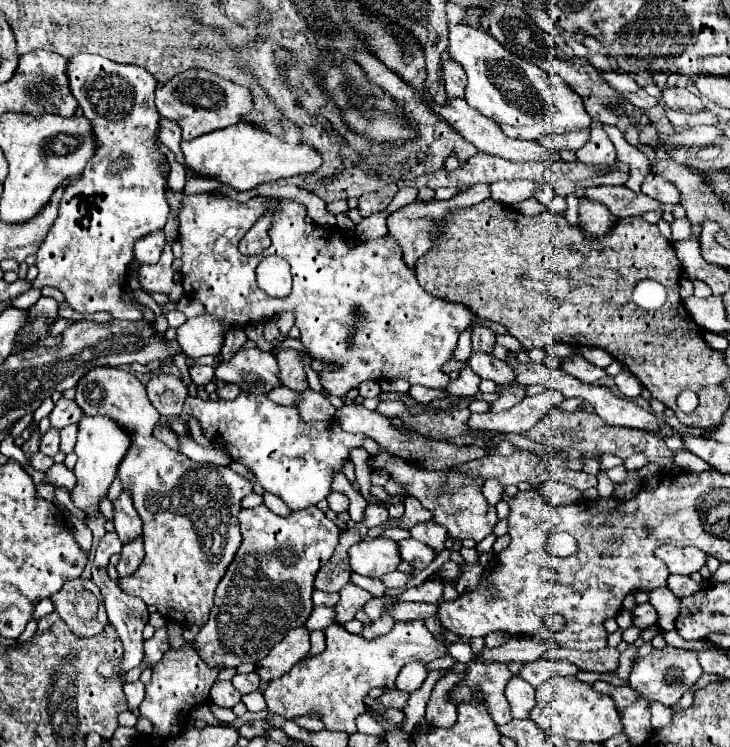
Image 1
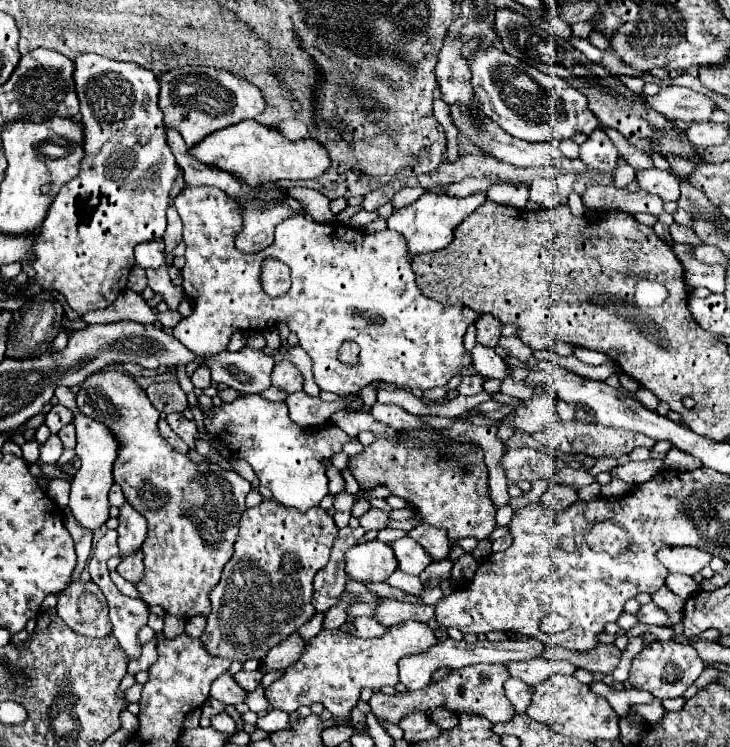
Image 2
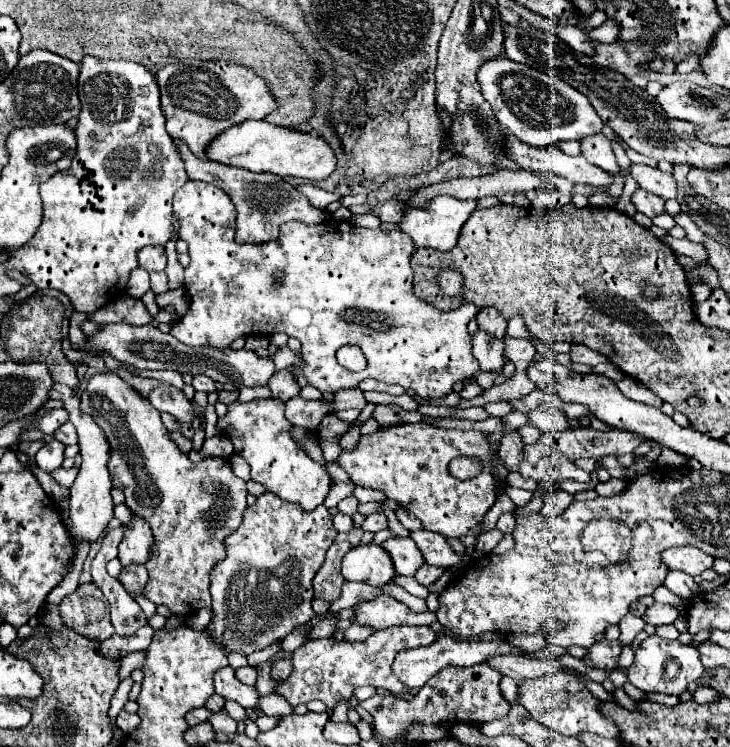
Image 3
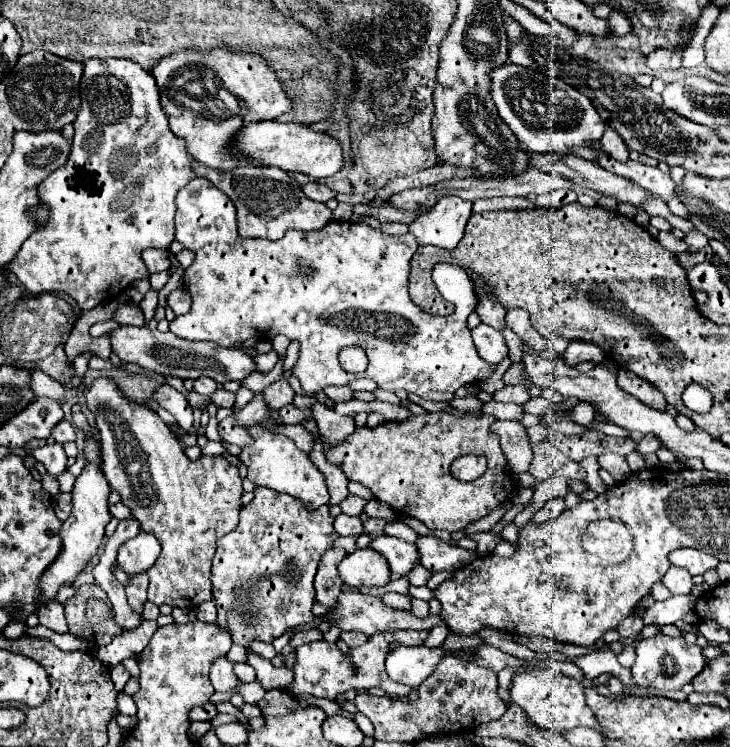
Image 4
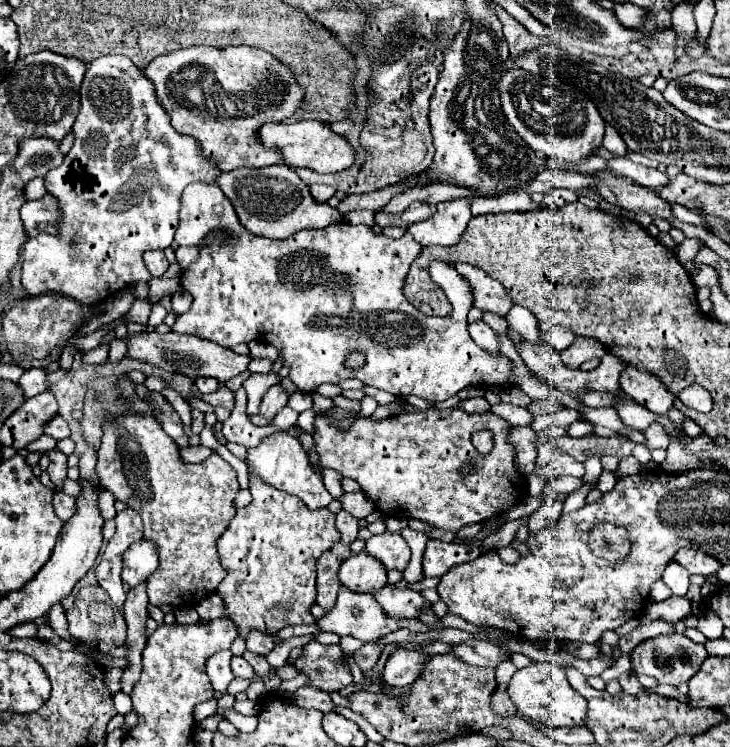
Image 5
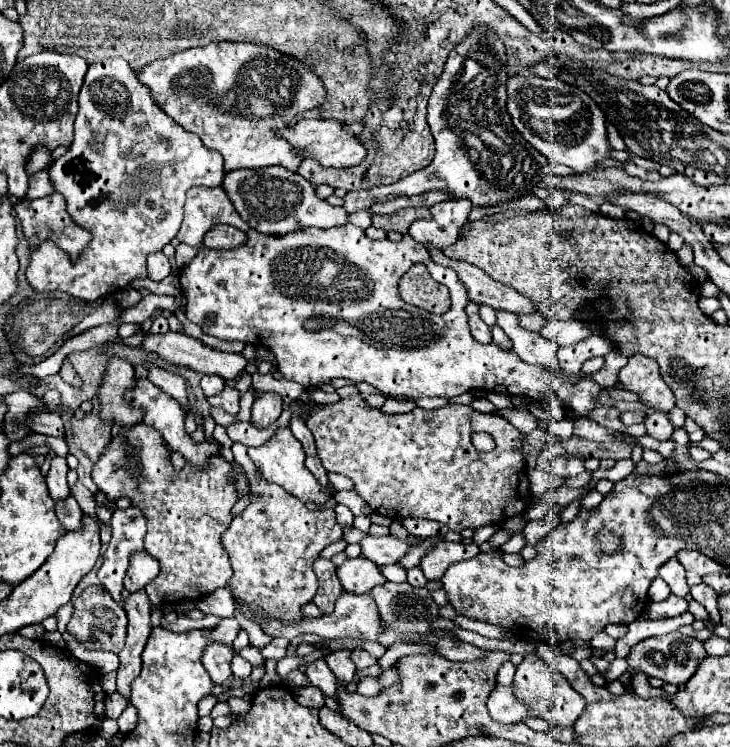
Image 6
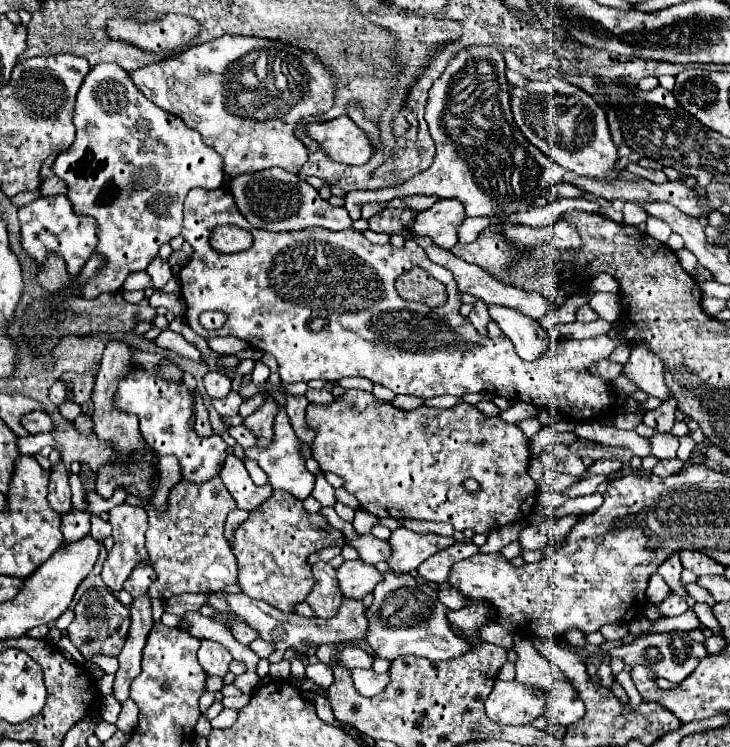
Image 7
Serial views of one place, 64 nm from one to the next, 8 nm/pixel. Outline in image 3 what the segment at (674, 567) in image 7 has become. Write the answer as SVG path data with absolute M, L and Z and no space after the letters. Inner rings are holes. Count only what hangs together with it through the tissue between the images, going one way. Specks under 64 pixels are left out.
M670 570L664 580L664 586L680 598L694 598L696 594L700 594L700 586L692 580L692 576L680 570Z

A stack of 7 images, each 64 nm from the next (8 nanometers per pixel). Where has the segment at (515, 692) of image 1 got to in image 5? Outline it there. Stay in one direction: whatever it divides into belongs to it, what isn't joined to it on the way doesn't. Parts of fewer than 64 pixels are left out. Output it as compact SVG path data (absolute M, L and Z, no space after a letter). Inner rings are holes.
M504 660L504 662L500 662L500 666L496 668L496 682L498 682L498 688L508 688L508 684L510 684L510 680L512 680L512 676L514 676L514 672L516 672L516 666L510 662L510 660Z

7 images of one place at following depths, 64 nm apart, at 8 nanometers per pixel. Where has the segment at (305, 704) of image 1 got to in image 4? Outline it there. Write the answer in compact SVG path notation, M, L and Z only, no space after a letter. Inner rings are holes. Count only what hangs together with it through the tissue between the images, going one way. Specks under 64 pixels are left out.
M400 630L392 636L382 632L380 636L372 636L366 640L366 644L352 648L350 656L344 656L342 650L336 644L328 644L324 640L304 644L296 648L296 664L294 664L294 682L290 684L290 692L294 696L312 694L312 696L324 696L330 700L336 700L338 694L346 690L360 690L360 688L382 688L389 694L406 696L410 688L404 688L402 684L390 680L384 670L384 660L390 652L390 642L398 642L404 646L420 646L428 632L414 632L414 630Z

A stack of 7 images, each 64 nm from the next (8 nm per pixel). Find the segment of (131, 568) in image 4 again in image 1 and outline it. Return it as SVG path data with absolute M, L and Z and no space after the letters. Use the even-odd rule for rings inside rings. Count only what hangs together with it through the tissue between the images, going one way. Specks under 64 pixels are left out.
M122 492L122 496L114 502L114 526L116 532L120 536L122 544L128 544L136 538L142 538L144 534L144 522L138 516L138 512L132 506L132 498L126 496L126 492Z

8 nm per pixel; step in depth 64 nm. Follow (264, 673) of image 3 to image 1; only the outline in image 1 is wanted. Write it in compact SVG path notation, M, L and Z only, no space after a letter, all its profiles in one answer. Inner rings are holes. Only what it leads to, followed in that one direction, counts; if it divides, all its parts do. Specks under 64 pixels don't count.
M256 690L252 694L244 694L242 702L246 704L246 708L250 712L262 712L262 710L266 710L266 702L264 702L264 696L262 696L260 690Z

